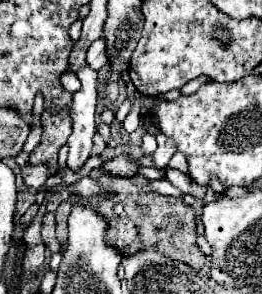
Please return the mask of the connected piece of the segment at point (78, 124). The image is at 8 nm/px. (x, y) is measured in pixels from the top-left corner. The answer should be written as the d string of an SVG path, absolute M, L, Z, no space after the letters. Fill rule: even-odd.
M85 65L85 67L77 69L77 79L81 81L83 89L73 93L73 105L71 105L71 111L69 111L71 117L73 117L73 133L67 141L67 145L69 145L67 167L75 173L91 157L93 135L97 131L97 123L95 123L97 71L93 71L89 65Z

